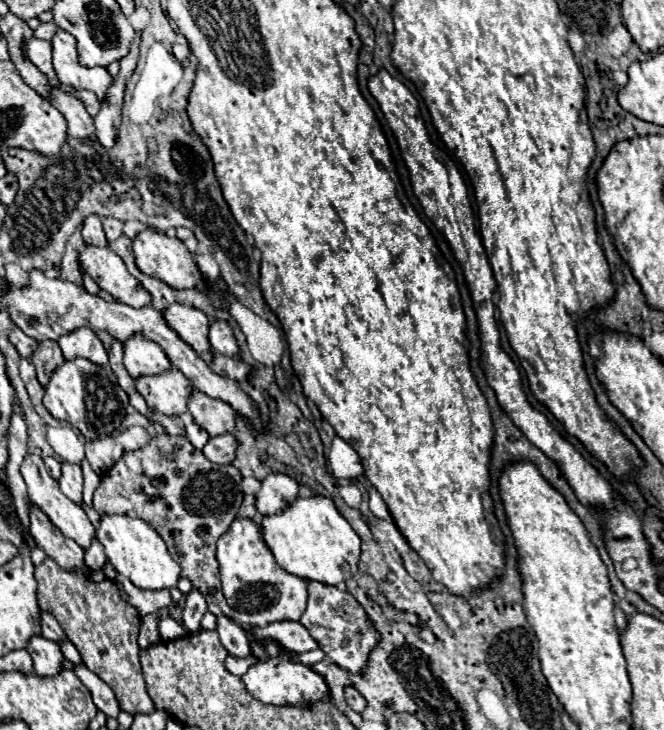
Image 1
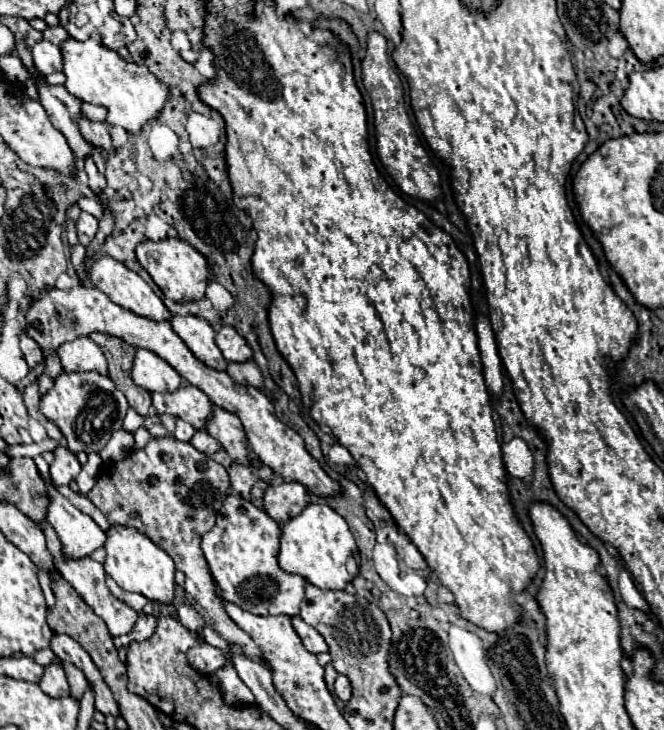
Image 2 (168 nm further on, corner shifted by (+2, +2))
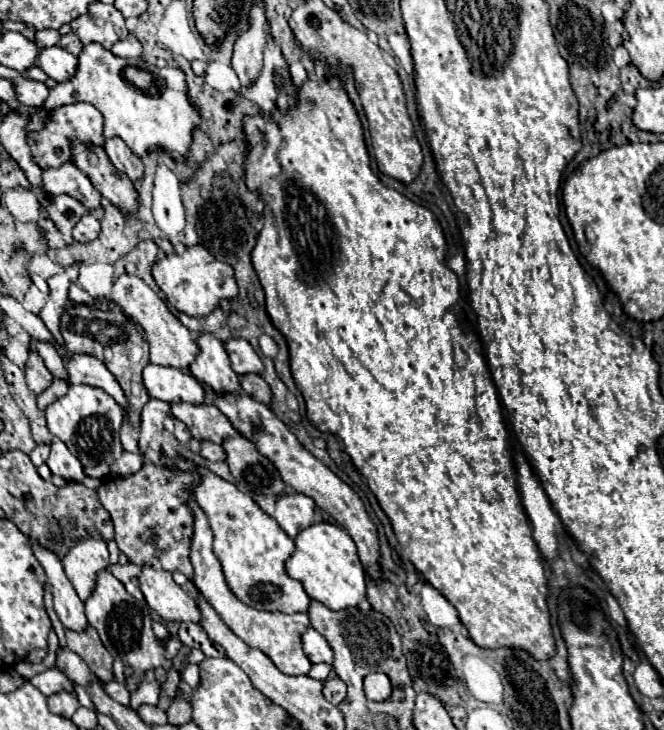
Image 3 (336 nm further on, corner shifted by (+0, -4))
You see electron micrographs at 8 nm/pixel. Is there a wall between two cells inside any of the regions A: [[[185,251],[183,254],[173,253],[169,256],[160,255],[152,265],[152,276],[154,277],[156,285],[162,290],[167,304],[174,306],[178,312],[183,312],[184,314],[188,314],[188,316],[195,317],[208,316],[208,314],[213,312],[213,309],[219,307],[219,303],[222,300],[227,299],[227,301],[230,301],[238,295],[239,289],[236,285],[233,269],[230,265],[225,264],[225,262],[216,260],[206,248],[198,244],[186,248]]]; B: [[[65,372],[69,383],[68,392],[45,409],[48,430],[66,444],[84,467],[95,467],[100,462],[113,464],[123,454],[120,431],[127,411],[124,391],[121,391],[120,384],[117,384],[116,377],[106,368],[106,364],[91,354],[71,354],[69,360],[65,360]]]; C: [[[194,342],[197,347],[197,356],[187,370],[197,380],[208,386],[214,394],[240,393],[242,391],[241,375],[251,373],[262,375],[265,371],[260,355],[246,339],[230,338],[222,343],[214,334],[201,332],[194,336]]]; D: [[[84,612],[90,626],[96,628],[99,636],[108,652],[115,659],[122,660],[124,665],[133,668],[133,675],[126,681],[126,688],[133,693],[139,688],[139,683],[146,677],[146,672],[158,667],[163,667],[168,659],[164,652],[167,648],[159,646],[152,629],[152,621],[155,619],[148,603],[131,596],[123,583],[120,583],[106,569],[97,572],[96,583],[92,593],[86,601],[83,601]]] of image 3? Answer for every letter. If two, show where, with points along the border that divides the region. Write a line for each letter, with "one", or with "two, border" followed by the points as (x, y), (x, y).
A: one
B: two, border (69, 385), (86, 383), (101, 387), (125, 412)
C: two, border (223, 342), (223, 347), (231, 367), (240, 375)
D: one

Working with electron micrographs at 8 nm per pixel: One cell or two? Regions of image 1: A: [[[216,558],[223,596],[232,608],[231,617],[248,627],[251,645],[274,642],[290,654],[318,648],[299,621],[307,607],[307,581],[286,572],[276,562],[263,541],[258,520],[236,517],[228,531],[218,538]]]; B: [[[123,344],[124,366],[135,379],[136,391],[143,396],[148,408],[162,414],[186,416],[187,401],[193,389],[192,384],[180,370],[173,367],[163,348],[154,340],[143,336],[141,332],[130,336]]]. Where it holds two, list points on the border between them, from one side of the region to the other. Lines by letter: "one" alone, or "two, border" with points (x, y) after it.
A: two, border (298, 621), (276, 621), (265, 625), (252, 625), (248, 627)
B: two, border (172, 367), (159, 374), (140, 375), (134, 378)

